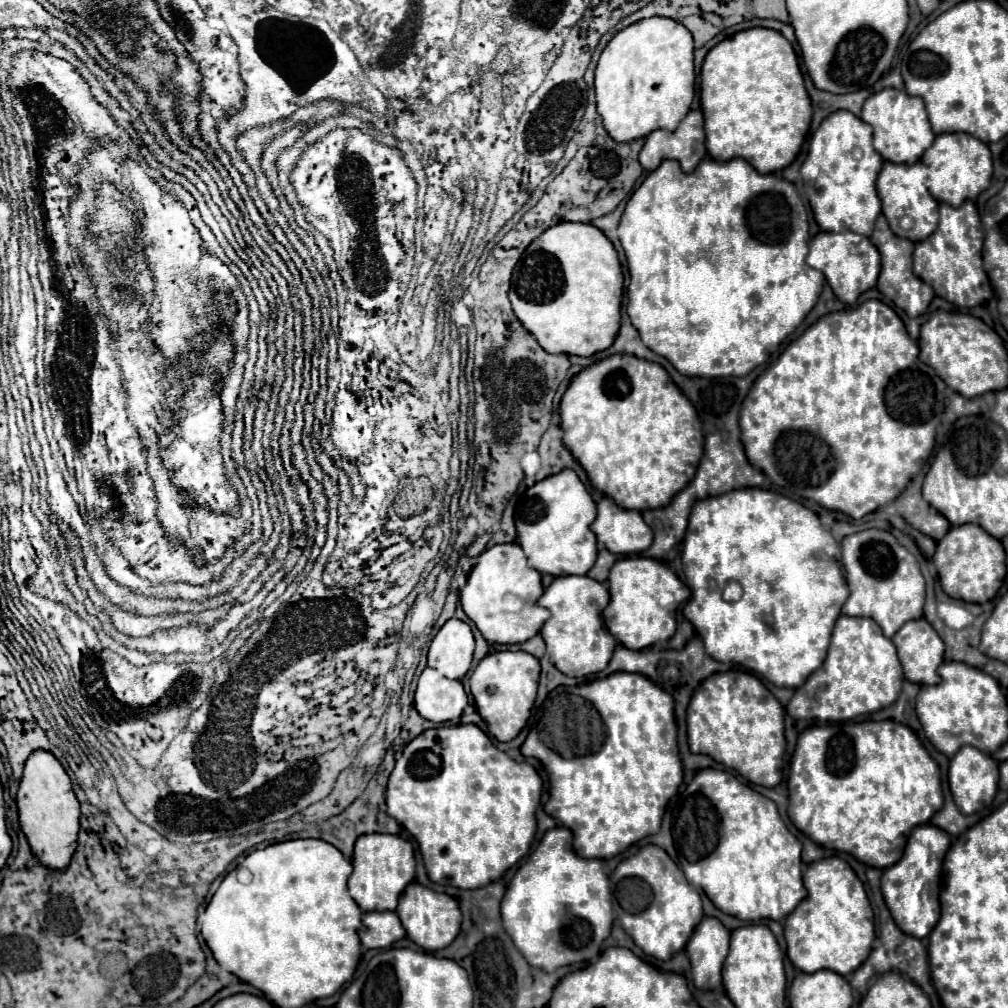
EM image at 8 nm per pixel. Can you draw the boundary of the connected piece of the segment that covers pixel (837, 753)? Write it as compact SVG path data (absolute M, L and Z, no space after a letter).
M862 721L810 727L798 737L790 771L790 821L820 847L850 853L858 861L876 869L894 865L902 857L908 833L916 825L926 825L944 803L940 769L936 761L930 759L918 737L896 721Z

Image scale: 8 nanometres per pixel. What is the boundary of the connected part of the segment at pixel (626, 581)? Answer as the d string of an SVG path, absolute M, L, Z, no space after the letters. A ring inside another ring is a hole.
M650 557L618 559L609 573L610 603L604 609L608 631L628 649L644 649L660 641L668 641L676 631L676 609L690 599L690 589L660 561Z

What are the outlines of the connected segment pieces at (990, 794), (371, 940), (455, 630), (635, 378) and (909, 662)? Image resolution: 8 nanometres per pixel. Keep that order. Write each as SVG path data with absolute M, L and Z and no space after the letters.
M966 745L950 759L948 783L950 783L950 791L958 809L968 815L978 813L980 809L988 807L994 801L994 795L998 791L998 763L990 755L978 751L976 747Z
M372 911L362 915L360 941L366 949L386 949L406 935L394 911Z
M450 619L432 639L428 649L428 667L442 671L446 677L462 679L472 661L474 635L460 619Z
M612 355L582 369L566 389L559 414L566 449L584 467L592 487L616 501L622 509L644 511L668 505L672 497L692 481L702 457L704 435L696 409L662 365L634 355Z
M926 619L904 623L892 641L908 681L918 685L936 685L940 681L936 669L944 661L944 643Z

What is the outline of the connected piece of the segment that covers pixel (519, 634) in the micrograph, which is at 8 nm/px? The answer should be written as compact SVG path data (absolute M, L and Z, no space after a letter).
M504 543L486 549L476 559L466 585L460 589L460 605L488 643L514 645L538 635L544 621L550 617L544 607L536 605L542 593L542 577L538 571L528 567L520 545Z

